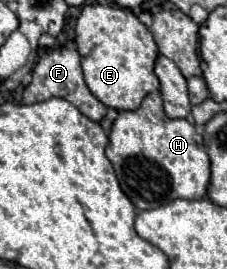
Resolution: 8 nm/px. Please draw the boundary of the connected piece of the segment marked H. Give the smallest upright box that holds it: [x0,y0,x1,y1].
[106,91,210,209]

